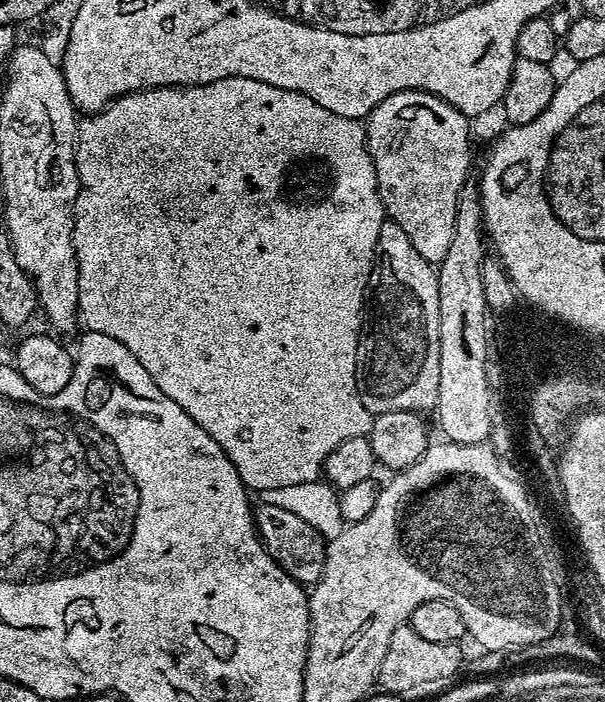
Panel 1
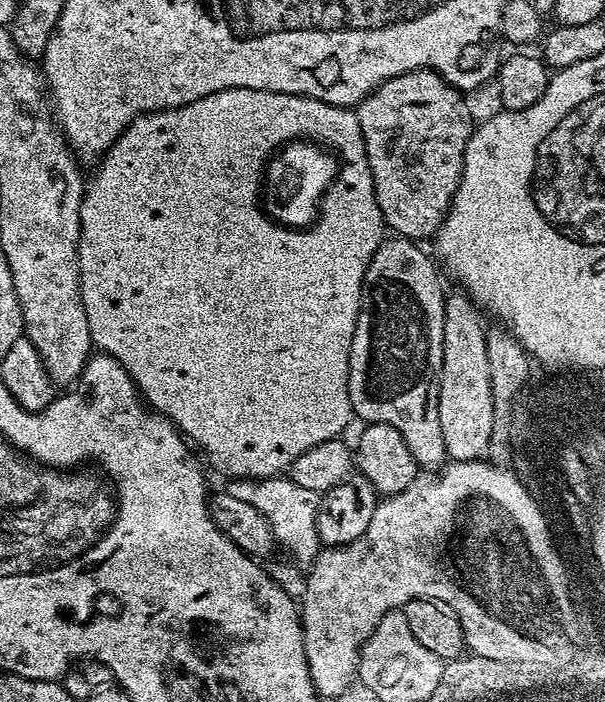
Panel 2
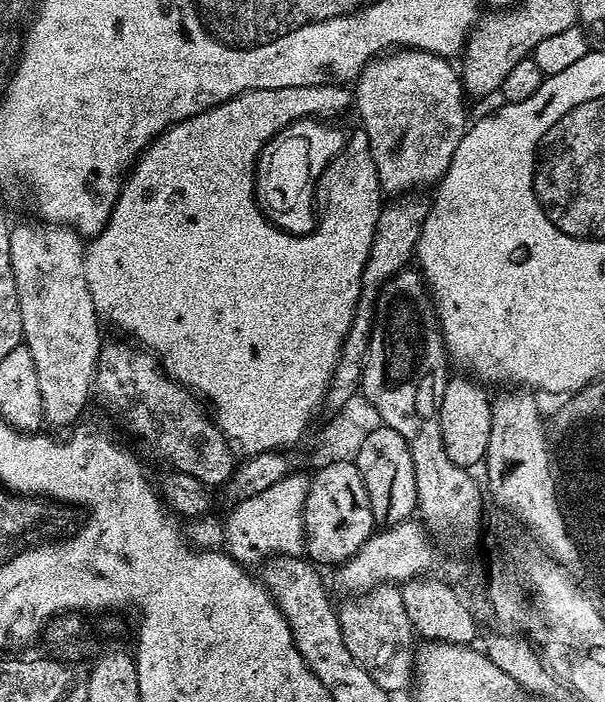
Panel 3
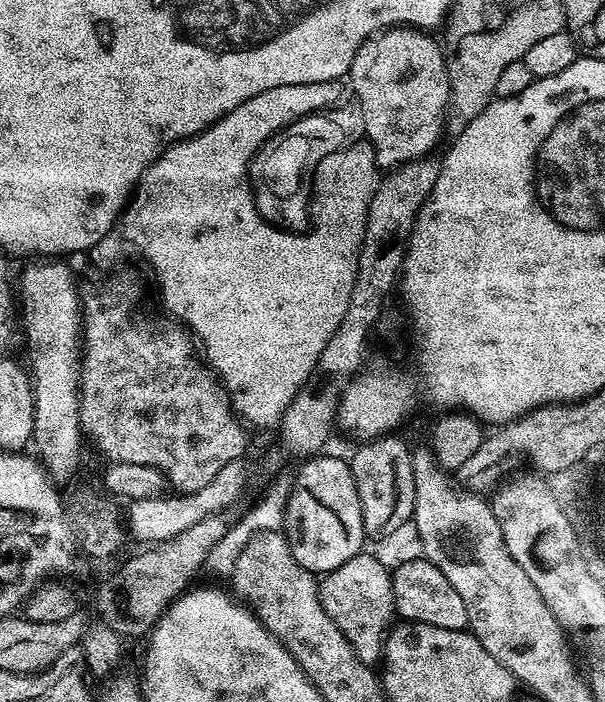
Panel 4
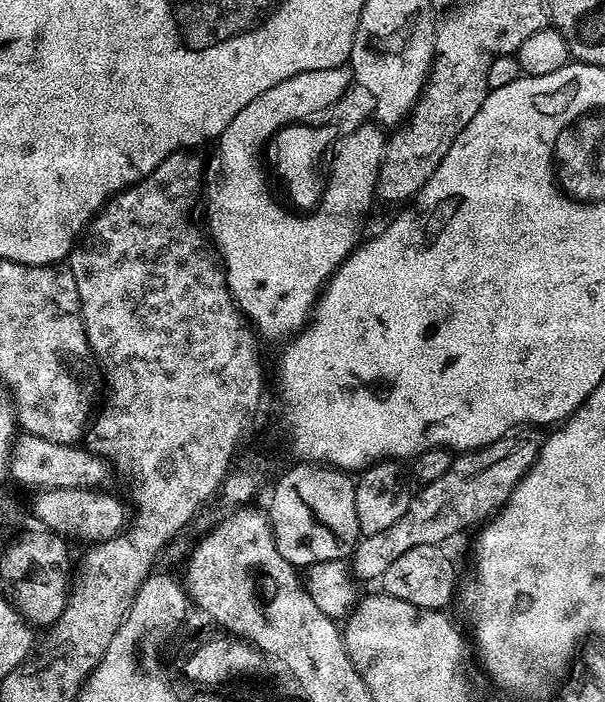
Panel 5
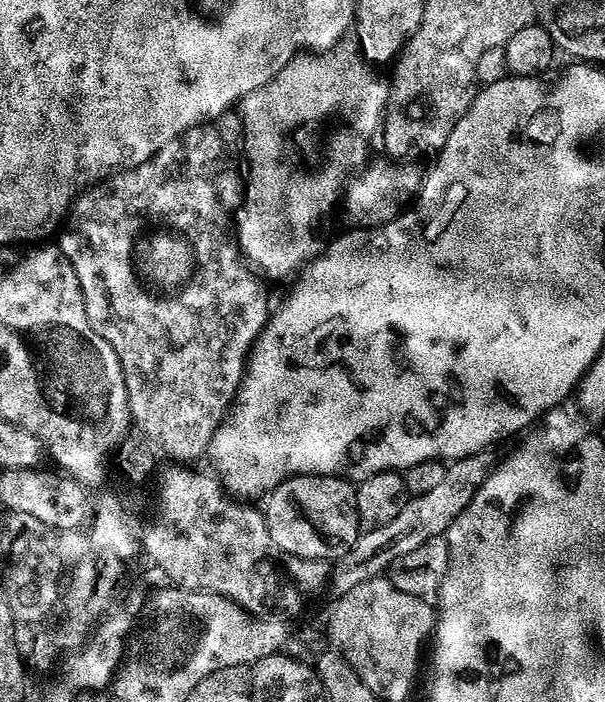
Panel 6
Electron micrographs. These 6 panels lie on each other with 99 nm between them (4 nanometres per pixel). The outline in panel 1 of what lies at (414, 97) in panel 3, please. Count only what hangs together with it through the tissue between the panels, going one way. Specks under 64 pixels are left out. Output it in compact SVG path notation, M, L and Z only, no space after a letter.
M395 92L390 94L366 118L368 153L374 162L374 174L380 201L387 219L404 230L410 244L426 261L438 264L446 256L453 238L456 203L468 176L472 148L468 145L469 117L462 115L445 100L429 92Z

